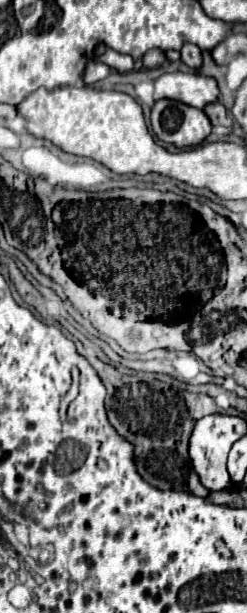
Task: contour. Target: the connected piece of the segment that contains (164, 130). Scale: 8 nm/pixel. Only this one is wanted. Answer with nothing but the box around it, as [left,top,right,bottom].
[150,99,212,147]

